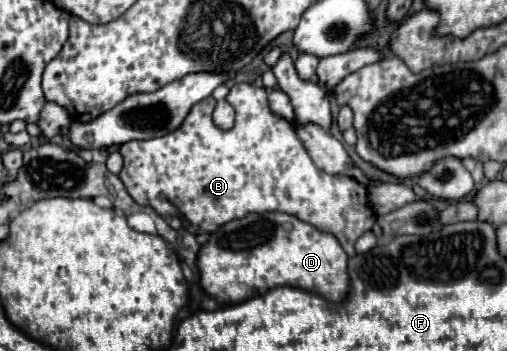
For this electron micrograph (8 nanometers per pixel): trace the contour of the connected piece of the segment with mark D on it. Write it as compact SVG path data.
M268 212L268 214L248 214L240 220L232 220L220 226L218 232L210 236L210 240L202 246L198 254L198 268L200 268L200 284L202 288L214 296L220 304L240 304L248 298L260 296L266 290L278 286L294 286L312 294L318 294L330 302L342 302L350 290L350 276L348 276L348 256L338 244L336 236L330 232L320 232L312 224L298 220L296 216L282 214L282 212Z

